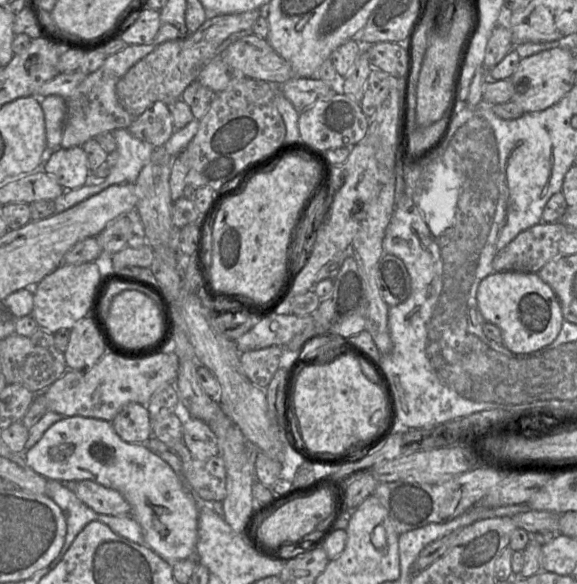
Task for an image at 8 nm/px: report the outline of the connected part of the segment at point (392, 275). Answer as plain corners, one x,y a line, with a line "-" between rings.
383,253
378,262
378,286
389,307
399,305
408,299
411,293
411,278
399,257

